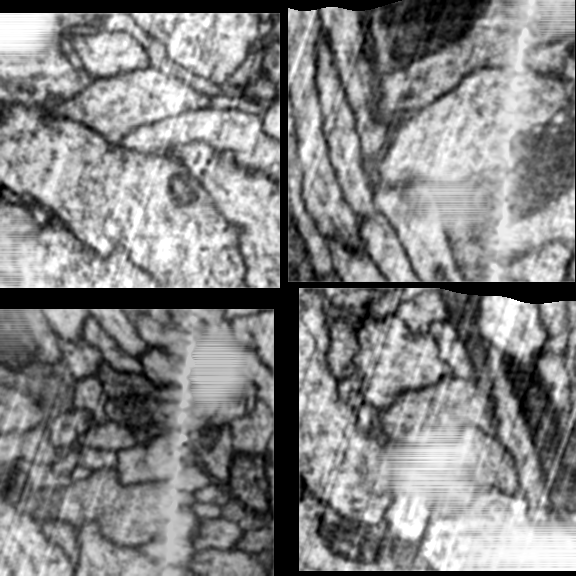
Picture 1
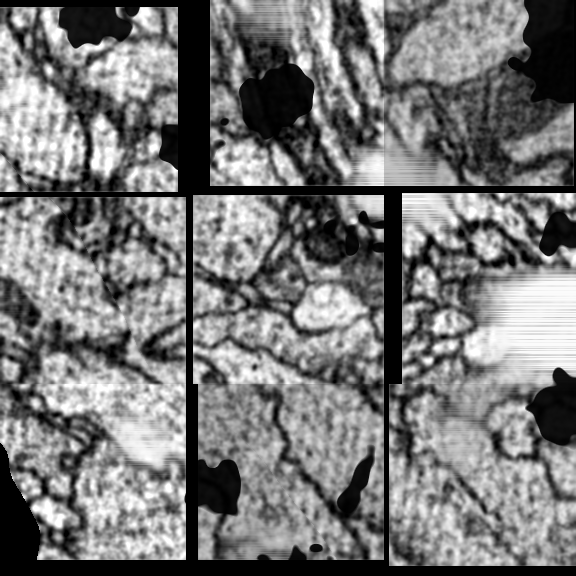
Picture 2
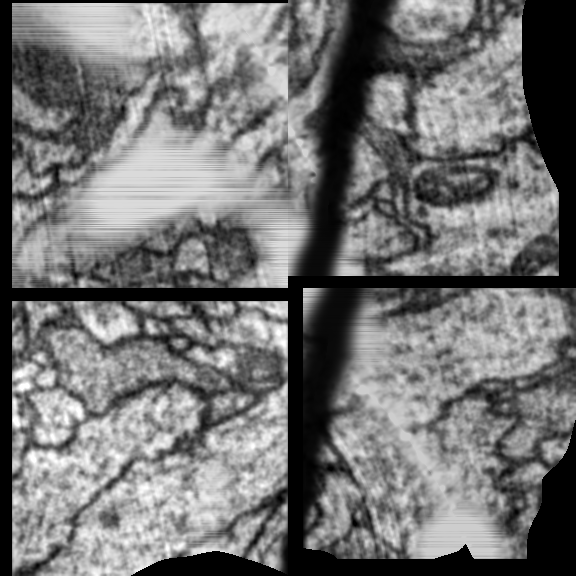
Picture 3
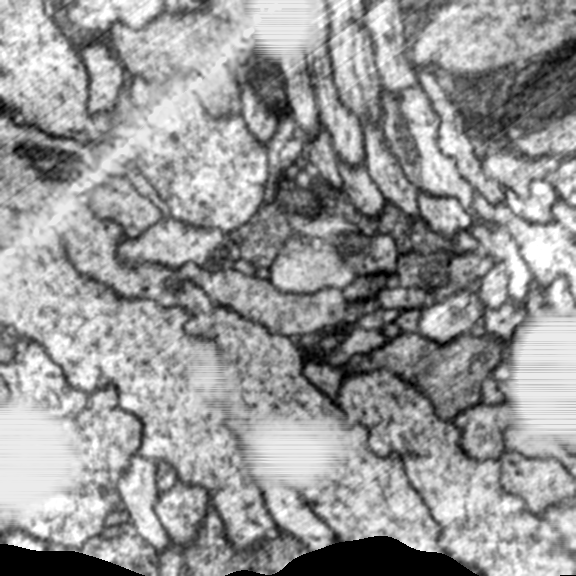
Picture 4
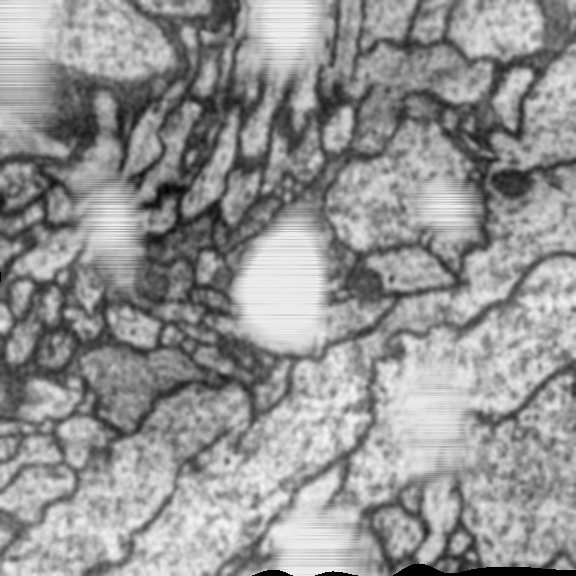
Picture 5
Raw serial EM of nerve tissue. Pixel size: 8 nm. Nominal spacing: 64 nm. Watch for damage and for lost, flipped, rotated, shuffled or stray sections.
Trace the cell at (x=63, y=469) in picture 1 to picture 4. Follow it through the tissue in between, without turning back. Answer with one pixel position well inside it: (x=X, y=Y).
(x=375, y=320)

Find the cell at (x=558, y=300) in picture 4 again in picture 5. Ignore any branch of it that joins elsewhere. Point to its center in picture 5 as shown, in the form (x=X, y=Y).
(x=18, y=296)

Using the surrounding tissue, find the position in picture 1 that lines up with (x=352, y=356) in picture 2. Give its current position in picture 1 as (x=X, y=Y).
(x=28, y=461)

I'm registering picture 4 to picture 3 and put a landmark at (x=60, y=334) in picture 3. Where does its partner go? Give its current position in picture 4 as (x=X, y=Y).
(x=481, y=347)

